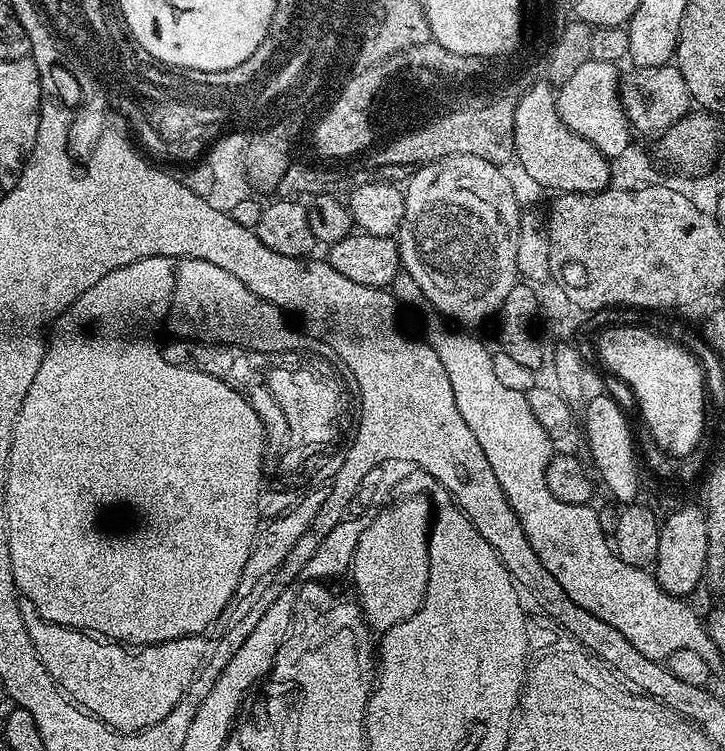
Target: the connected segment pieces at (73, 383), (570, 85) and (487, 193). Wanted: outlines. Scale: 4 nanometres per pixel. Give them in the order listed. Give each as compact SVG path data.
M151 256L142 258L138 262L130 262L126 266L118 266L118 270L110 270L106 278L98 278L82 298L78 298L68 307L62 315L56 319L56 323L50 329L50 335L46 340L42 366L38 366L38 374L34 374L34 382L30 382L30 390L26 390L26 398L22 402L22 410L18 410L16 425L12 431L12 445L10 446L10 458L8 459L8 481L6 482L6 494L2 497L2 507L6 510L8 519L8 545L10 546L10 566L14 574L17 593L23 599L34 602L38 614L55 624L61 624L67 628L79 628L81 632L95 634L100 638L123 644L125 646L147 646L161 644L167 640L177 640L187 636L207 633L211 624L223 614L236 592L236 587L242 584L242 570L246 570L246 562L252 553L252 545L256 542L256 536L246 534L248 530L242 530L248 518L246 510L242 508L240 498L240 482L242 482L242 468L252 468L252 464L258 462L260 452L260 418L265 416L264 411L252 406L248 402L242 388L228 385L217 375L204 370L204 328L226 328L226 324L246 324L246 328L252 328L254 332L268 332L268 307L272 305L266 302L264 297L255 290L247 288L230 270L222 270L222 266L214 266L209 260L195 260L185 256Z
M588 60L574 73L570 82L563 84L556 92L556 109L562 122L566 122L574 134L586 138L590 146L598 146L598 150L602 150L602 154L609 158L618 157L634 140L628 115L624 113L620 101L622 72L618 69L610 61Z
M470 154L447 156L435 164L419 165L411 173L408 186L403 189L405 218L398 231L400 262L403 271L418 282L425 301L433 304L444 316L457 320L457 325L480 324L497 315L518 283L518 242L522 211L516 201L516 192L508 181L505 169L474 158Z

